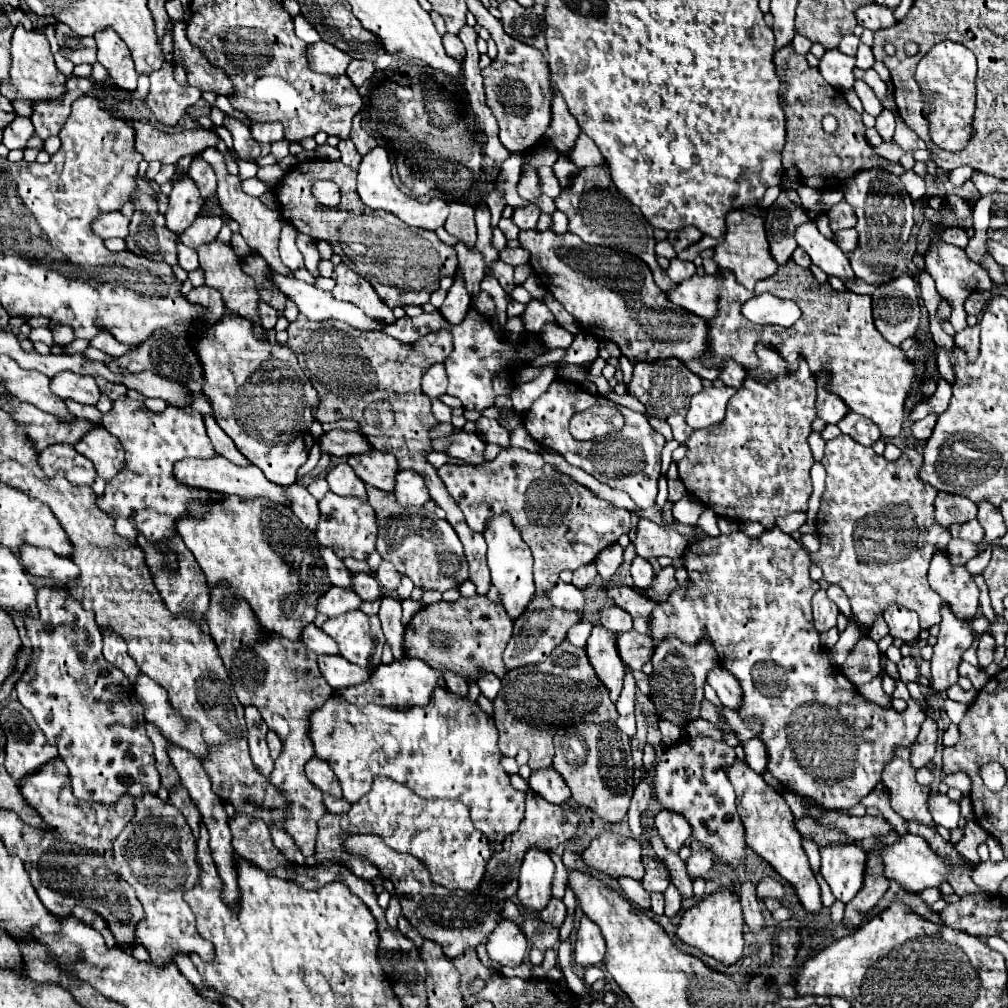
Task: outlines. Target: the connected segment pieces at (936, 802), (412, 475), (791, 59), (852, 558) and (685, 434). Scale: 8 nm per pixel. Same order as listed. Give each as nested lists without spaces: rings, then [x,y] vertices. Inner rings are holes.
[[[930,794],[930,814],[936,824],[954,830],[960,820],[960,804],[952,802],[946,794]]]
[[[400,470],[398,472],[394,496],[400,506],[416,506],[416,508],[422,508],[430,500],[430,494],[426,490],[422,476],[414,470]]]
[[[792,44],[778,48],[774,54],[774,62],[778,74],[782,76],[782,106],[786,112],[786,146],[782,152],[784,168],[798,166],[802,174],[802,182],[812,188],[832,188],[838,186],[842,180],[848,180],[856,172],[864,168],[880,167],[897,176],[902,175],[905,169],[899,163],[892,163],[878,158],[874,146],[866,140],[866,126],[862,116],[848,106],[844,96],[826,80],[822,80],[818,68],[812,68],[804,56],[794,52]],[[826,114],[836,116],[838,128],[836,132],[828,134],[822,130],[822,118]]]
[[[840,434],[838,438],[826,442],[826,454],[822,458],[822,464],[826,466],[828,474],[816,522],[820,550],[816,554],[810,554],[810,558],[824,570],[824,580],[828,584],[838,584],[852,604],[854,618],[848,622],[848,628],[840,634],[838,644],[828,650],[830,660],[842,666],[850,650],[858,644],[858,640],[866,636],[866,628],[870,630],[876,618],[890,604],[898,604],[918,612],[920,628],[924,630],[928,630],[934,624],[940,624],[942,598],[928,584],[928,566],[936,548],[946,544],[948,528],[942,528],[934,518],[934,496],[938,494],[938,490],[918,478],[918,472],[922,468],[922,454],[918,450],[904,448],[902,456],[890,462],[884,456],[878,456],[872,448],[862,446],[846,434]]]
[[[636,362],[634,364],[634,374],[628,384],[628,394],[636,396],[644,406],[646,412],[654,418],[660,418],[670,424],[674,432],[674,440],[686,442],[692,434],[692,428],[686,424],[686,408],[690,404],[690,398],[702,390],[702,378],[694,376],[682,362]]]

